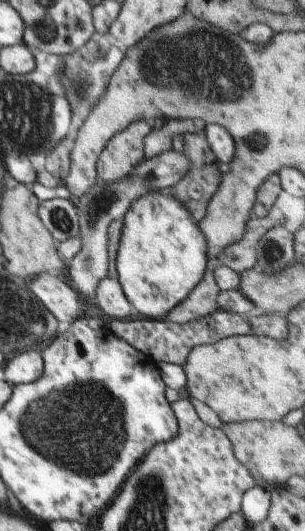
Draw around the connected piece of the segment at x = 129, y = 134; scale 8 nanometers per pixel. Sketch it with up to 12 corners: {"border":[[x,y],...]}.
{"border":[[143,121],[116,132],[95,163],[98,181],[118,181],[144,156]]}

